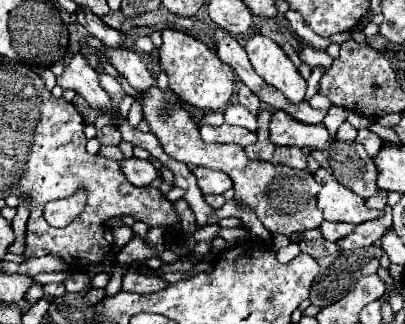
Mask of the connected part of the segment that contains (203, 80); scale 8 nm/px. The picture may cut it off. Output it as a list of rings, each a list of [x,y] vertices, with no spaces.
[[[163,29],[163,45],[159,49],[161,67],[169,75],[169,87],[185,101],[203,111],[219,111],[225,107],[235,93],[235,71],[231,65],[223,63],[213,49],[205,43],[197,41],[195,37],[177,31],[177,29]]]

